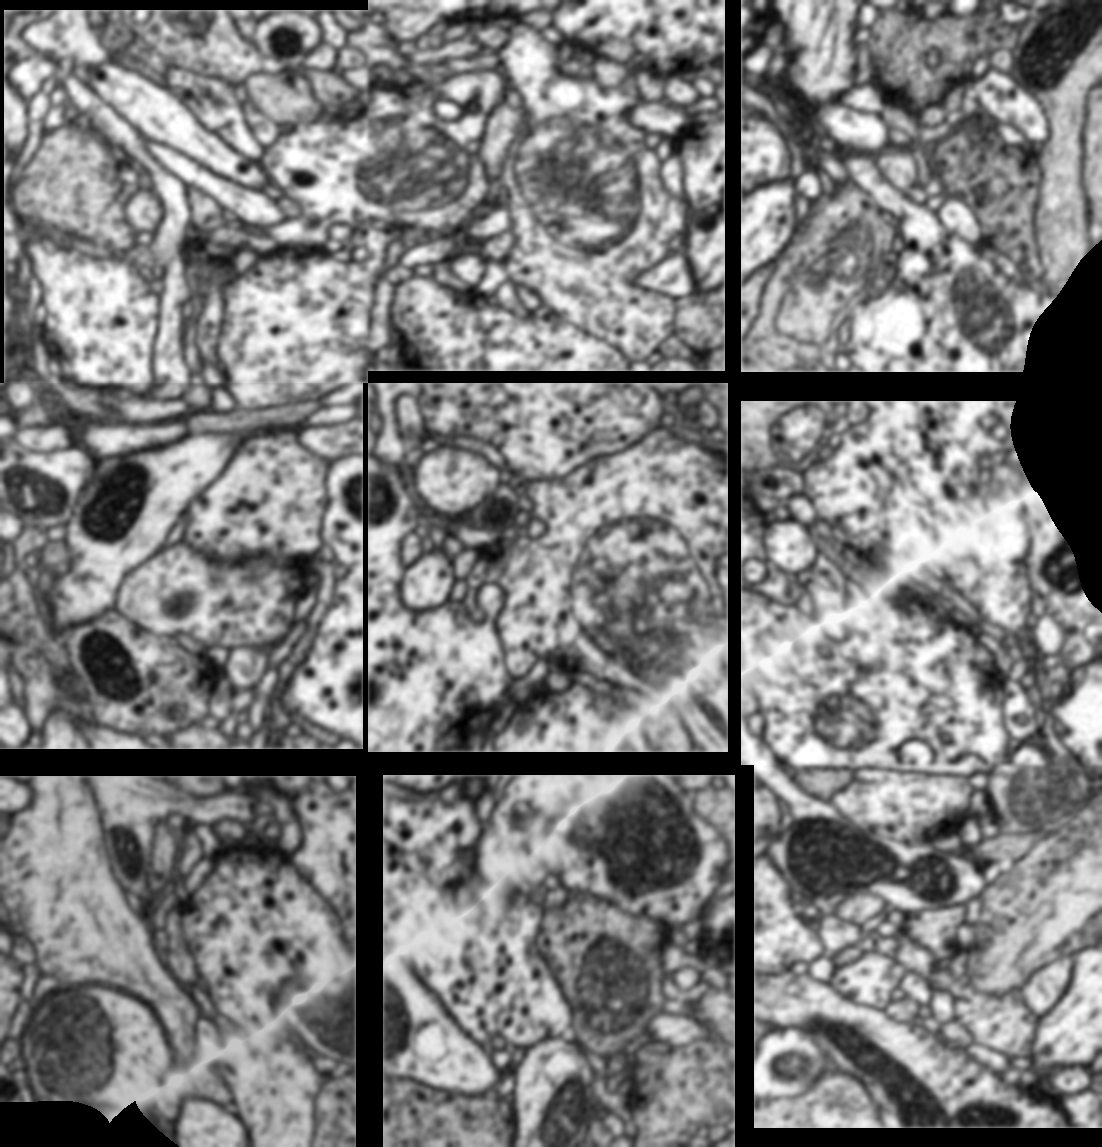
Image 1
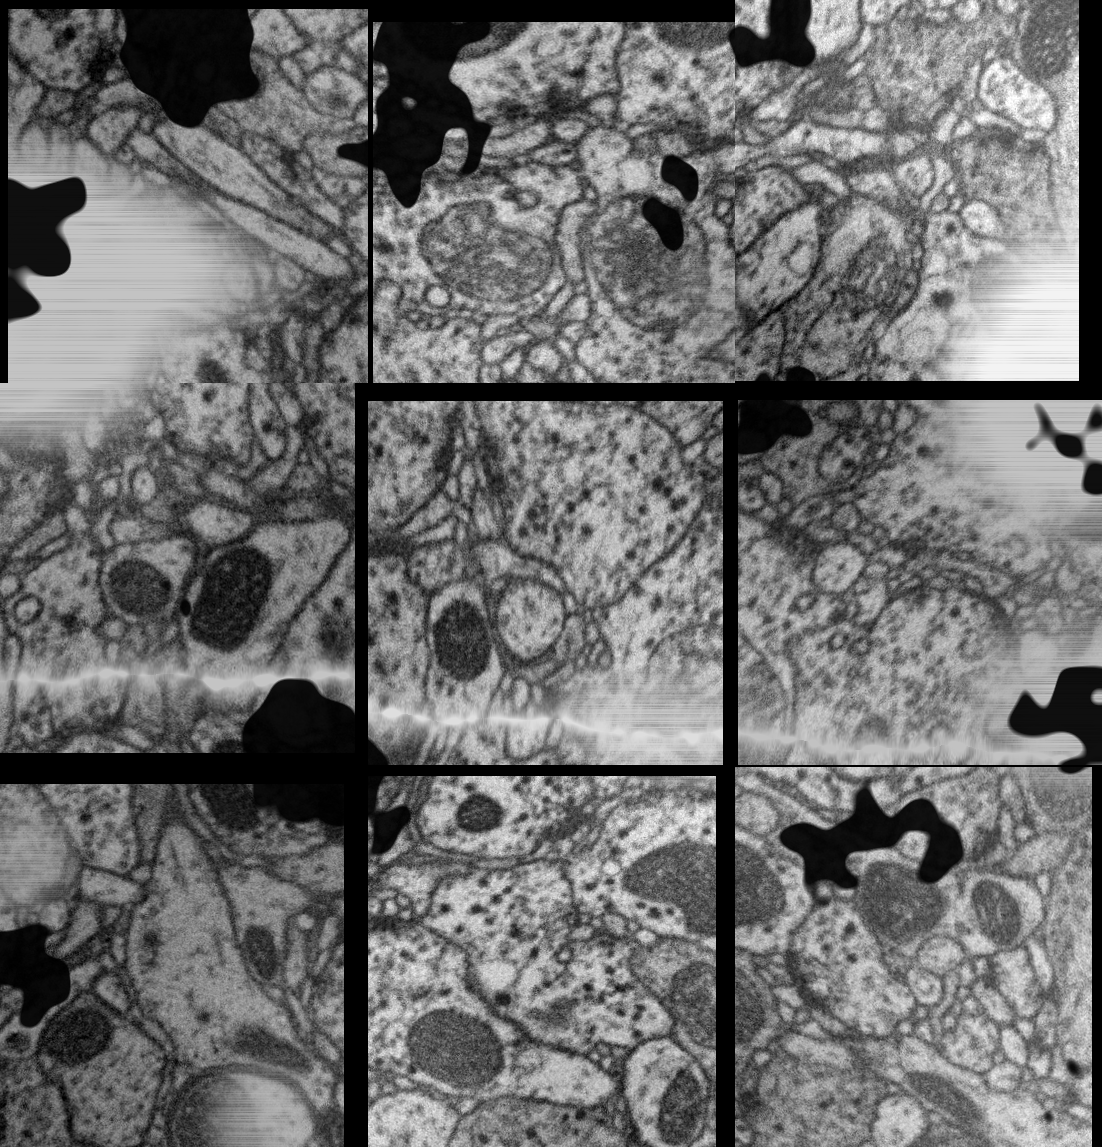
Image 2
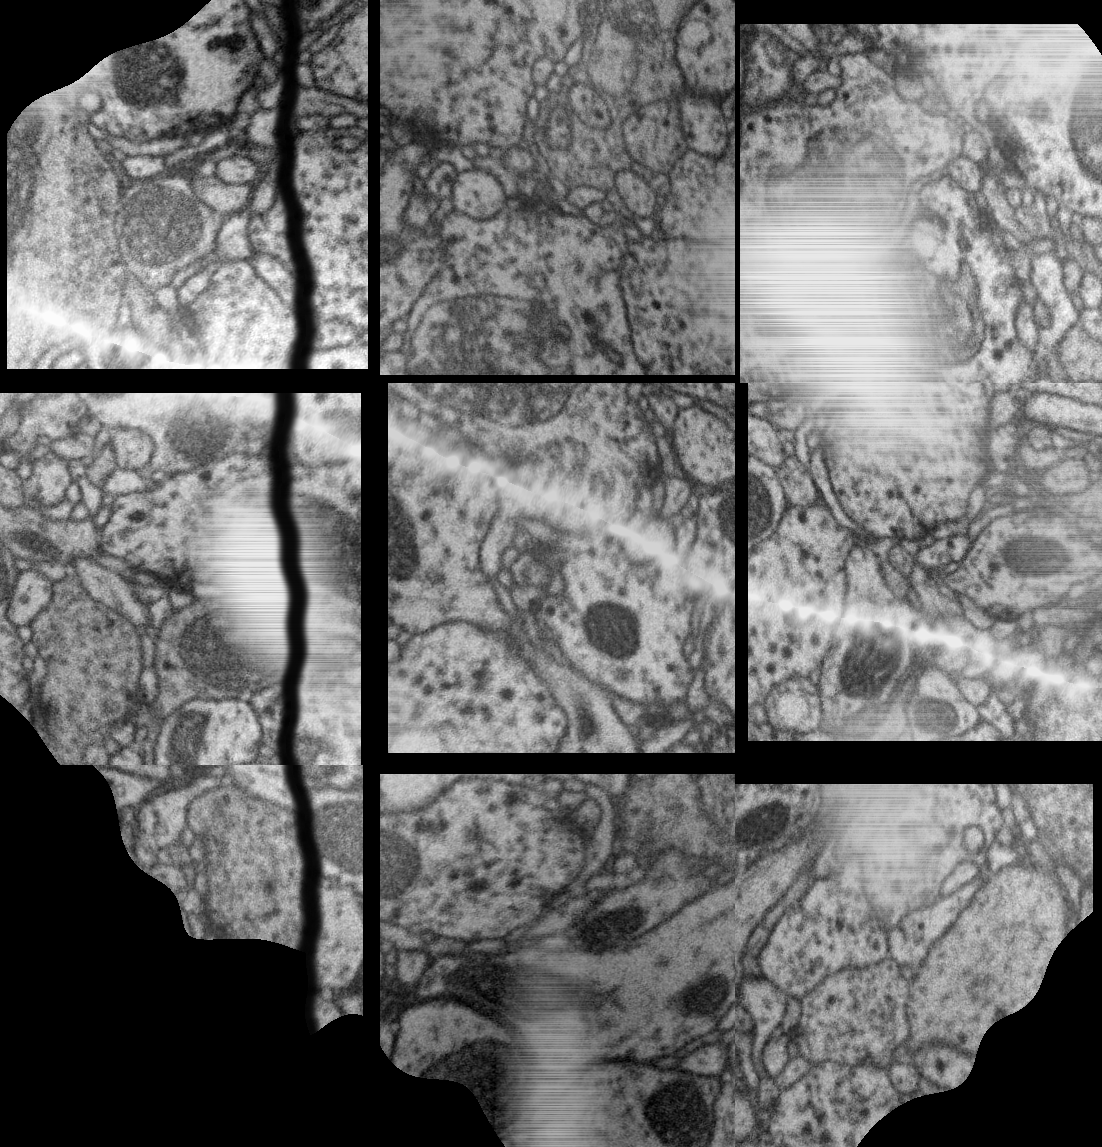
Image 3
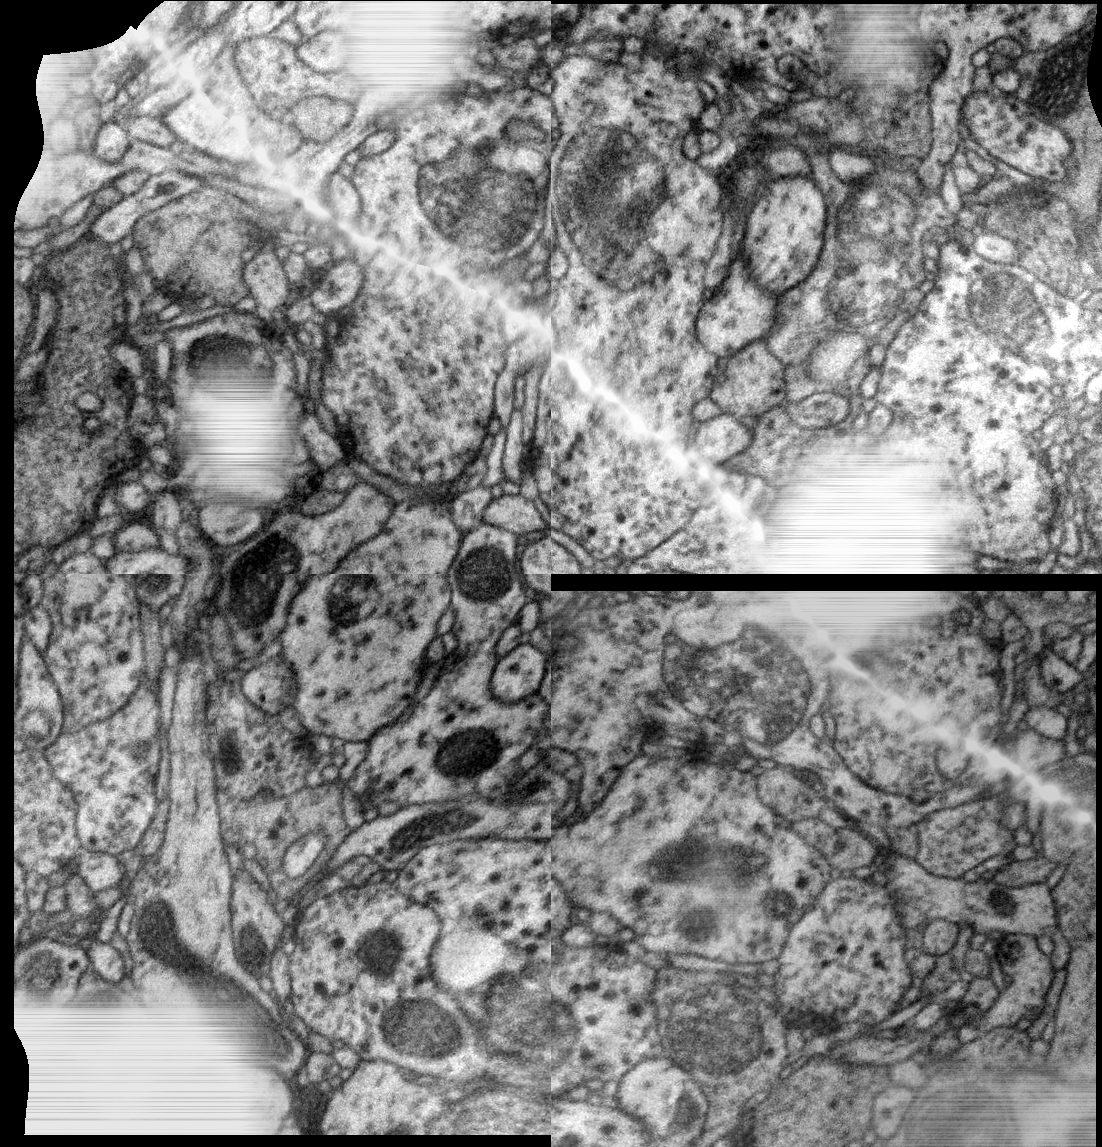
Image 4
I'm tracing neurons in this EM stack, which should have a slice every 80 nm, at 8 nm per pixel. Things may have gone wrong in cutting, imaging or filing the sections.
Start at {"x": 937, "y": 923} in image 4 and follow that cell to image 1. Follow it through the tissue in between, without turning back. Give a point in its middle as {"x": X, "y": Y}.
{"x": 857, "y": 910}

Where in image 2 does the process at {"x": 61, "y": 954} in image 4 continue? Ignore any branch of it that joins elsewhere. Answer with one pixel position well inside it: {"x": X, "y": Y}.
{"x": 18, "y": 1040}

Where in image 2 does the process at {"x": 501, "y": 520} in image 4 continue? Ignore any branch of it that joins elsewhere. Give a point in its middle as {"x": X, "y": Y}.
{"x": 502, "y": 559}

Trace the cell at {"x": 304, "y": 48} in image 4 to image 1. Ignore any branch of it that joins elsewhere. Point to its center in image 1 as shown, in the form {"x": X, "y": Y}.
{"x": 288, "y": 36}

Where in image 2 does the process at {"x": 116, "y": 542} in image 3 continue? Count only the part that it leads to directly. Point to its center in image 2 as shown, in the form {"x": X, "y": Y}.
{"x": 838, "y": 963}

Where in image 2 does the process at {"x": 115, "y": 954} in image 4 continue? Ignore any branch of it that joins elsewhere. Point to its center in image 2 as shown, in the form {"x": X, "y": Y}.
{"x": 110, "y": 989}

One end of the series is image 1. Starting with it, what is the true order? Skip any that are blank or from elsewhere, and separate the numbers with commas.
1, 2, 3, 4

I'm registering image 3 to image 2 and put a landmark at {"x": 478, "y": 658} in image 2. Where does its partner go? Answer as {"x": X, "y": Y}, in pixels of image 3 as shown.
{"x": 729, "y": 513}

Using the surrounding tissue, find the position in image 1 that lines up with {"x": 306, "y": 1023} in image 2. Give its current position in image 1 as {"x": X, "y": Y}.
{"x": 171, "y": 948}

